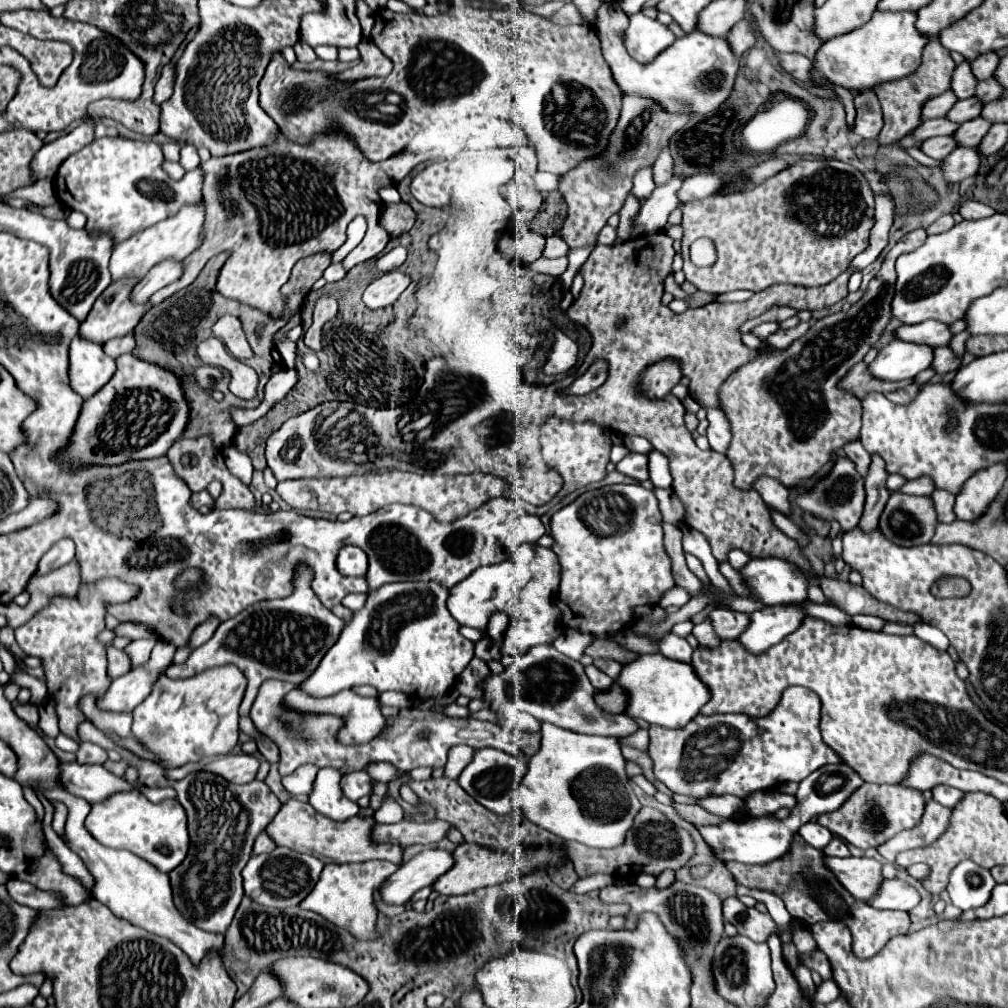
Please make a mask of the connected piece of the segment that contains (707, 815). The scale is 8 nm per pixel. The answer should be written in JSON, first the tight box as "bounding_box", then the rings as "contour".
{"bounding_box":[673,803,727,825],"contour":[[[675,803],[673,809],[679,813],[681,819],[685,819],[691,825],[715,825],[715,823],[727,821],[727,819],[713,815],[711,811],[699,807],[699,805],[679,805],[679,803]]]}

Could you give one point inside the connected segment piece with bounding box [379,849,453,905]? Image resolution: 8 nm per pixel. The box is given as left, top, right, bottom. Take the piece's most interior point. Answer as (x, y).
(420, 872)

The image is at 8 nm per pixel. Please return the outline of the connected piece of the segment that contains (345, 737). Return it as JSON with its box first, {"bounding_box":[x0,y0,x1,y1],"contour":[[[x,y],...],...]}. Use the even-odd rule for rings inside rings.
{"bounding_box":[283,688,385,745],"contour":[[[294,688],[283,700],[287,705],[287,709],[291,711],[299,711],[299,713],[315,713],[315,715],[335,715],[339,719],[343,719],[343,727],[337,731],[337,741],[343,745],[357,745],[357,743],[367,743],[371,739],[375,739],[383,729],[385,729],[385,717],[381,715],[379,703],[375,697],[362,697],[355,695],[353,691],[341,691],[333,697],[325,697],[325,699],[315,699],[303,693],[303,691]]]}

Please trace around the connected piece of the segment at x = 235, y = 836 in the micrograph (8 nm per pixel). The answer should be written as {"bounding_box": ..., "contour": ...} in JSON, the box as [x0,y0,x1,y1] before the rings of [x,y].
{"bounding_box":[77,721,279,933],"contour":[[[83,721],[77,733],[81,743],[89,741],[103,749],[115,749],[127,765],[135,765],[135,769],[139,769],[139,781],[145,785],[171,785],[177,791],[177,801],[185,807],[189,819],[191,847],[185,861],[169,873],[175,907],[195,927],[209,933],[225,933],[243,897],[241,871],[251,857],[253,841],[273,821],[275,813],[279,811],[279,799],[263,781],[231,785],[229,781],[223,781],[223,777],[215,777],[215,773],[191,773],[191,777],[167,781],[161,765],[143,761],[141,757],[127,753],[127,749],[119,749],[119,745],[103,735],[91,721]]]}

